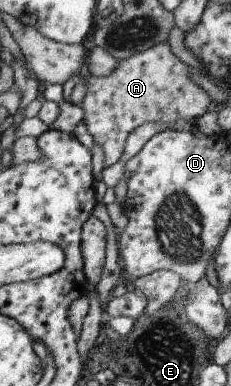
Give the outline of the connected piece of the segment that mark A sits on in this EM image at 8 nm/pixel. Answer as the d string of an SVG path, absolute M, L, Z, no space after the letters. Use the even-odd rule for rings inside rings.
M165 44L151 46L142 53L119 61L117 68L105 76L91 76L87 81L87 92L79 107L83 109L83 120L87 131L93 137L93 141L103 147L103 168L109 168L118 162L123 153L127 135L136 127L147 121L171 121L174 119L186 119L195 129L196 120L207 109L214 105L207 94L192 81L194 73L189 66L184 65L170 53L170 47Z

